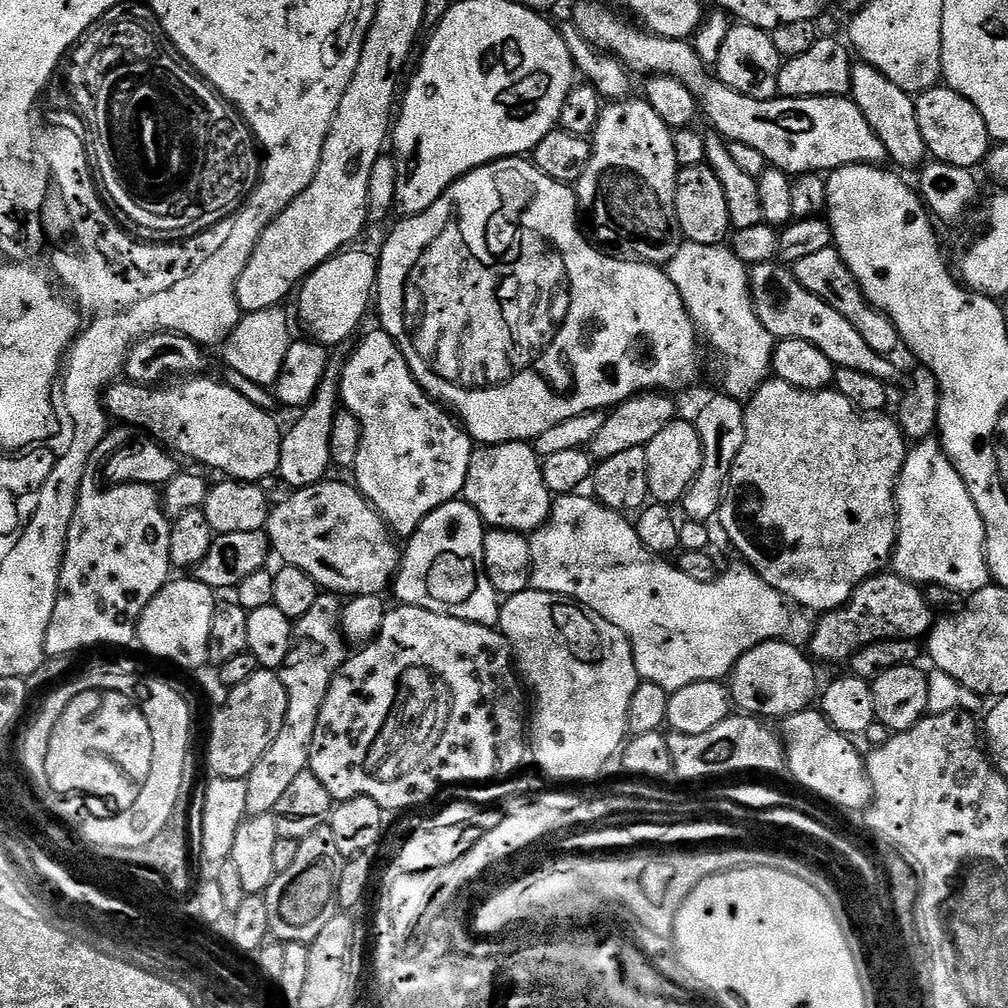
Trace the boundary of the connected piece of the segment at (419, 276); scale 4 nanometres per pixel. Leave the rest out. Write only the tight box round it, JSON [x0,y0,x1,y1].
[374,159,700,445]

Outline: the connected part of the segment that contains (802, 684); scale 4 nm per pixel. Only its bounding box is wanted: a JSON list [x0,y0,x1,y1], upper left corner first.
[730,638,818,718]

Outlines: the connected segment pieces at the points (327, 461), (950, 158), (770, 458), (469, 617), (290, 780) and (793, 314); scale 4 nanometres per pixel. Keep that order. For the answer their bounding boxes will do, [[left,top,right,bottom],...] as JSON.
[[278,366,342,489],[915,86,990,169],[718,378,910,614],[398,498,502,628],[246,594,346,816],[748,262,895,382]]

